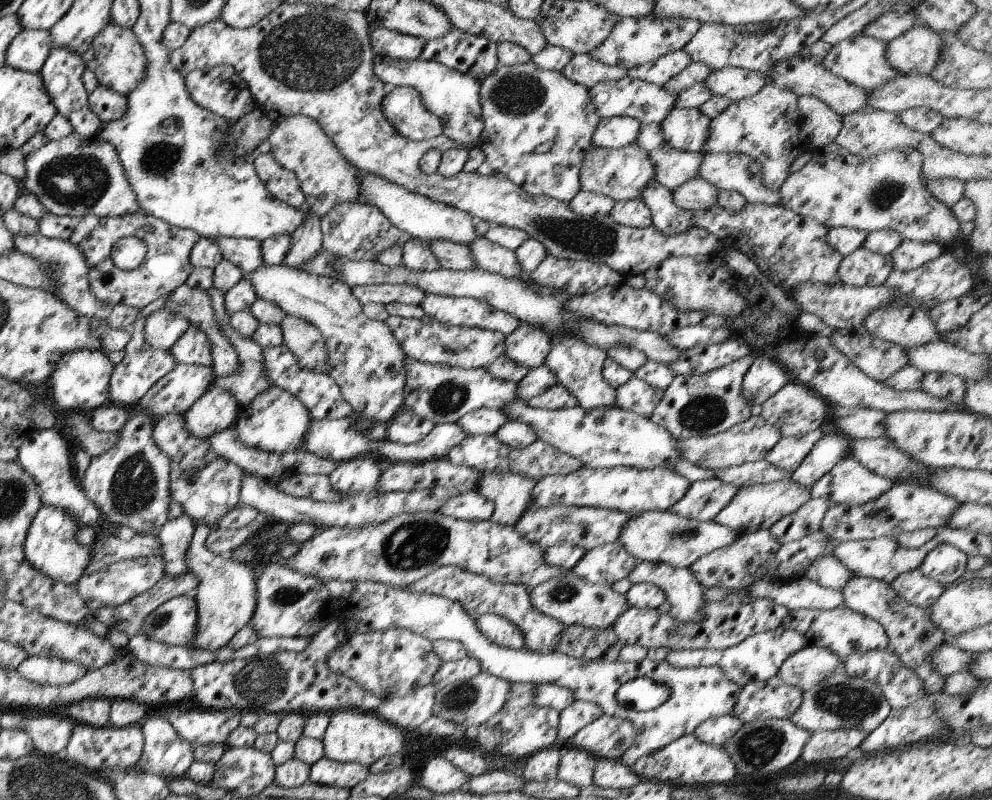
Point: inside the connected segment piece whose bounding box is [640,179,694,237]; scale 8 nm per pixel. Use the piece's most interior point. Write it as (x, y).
(666, 217)

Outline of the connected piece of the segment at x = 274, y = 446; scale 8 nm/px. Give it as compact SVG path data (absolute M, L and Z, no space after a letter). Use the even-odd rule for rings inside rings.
M272 386L245 408L238 409L232 428L239 441L247 447L269 453L285 453L303 449L304 439L311 424L309 412L293 394Z

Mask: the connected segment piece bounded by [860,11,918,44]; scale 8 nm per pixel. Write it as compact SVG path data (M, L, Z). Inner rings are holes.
M913 11L889 12L879 16L874 22L868 23L860 34L887 44L916 24L918 24L917 18Z

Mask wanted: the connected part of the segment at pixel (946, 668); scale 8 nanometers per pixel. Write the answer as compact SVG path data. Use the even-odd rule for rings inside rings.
M944 642L932 653L930 660L932 668L940 676L947 676L957 672L969 671L976 660L976 654L960 650Z

